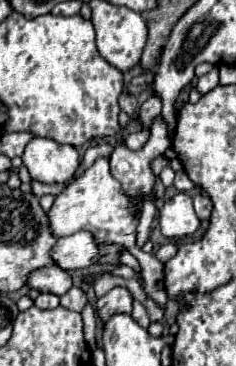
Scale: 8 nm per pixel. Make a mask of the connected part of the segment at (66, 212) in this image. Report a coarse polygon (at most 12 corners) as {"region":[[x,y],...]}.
{"region":[[108,159],[48,211],[56,237],[130,243],[126,193]]}

